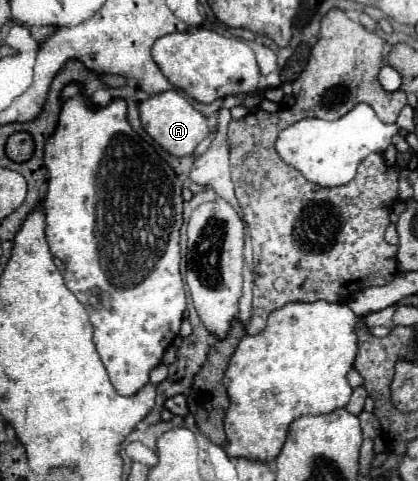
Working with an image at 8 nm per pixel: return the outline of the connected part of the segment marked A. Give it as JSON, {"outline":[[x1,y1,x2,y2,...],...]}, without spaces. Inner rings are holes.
{"outline":[[168,90,144,100,140,104,140,120,144,130,154,138,154,142,172,156,190,156,196,146,210,134,208,120,198,110,194,110,192,104,178,90]]}

